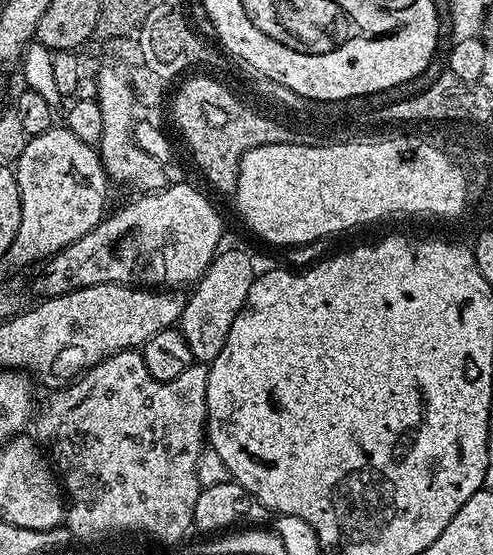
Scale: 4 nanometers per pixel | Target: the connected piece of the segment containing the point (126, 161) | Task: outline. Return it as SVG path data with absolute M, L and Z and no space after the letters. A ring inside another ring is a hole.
M113 69L101 72L95 97L103 115L99 154L108 180L113 183L118 181L121 185L130 185L133 189L141 189L137 191L156 191L166 188L166 166L162 162L151 159L151 155L147 155L147 151L143 151L133 138L135 116L133 117L132 105L135 105L135 96L128 78L122 72L119 74Z

